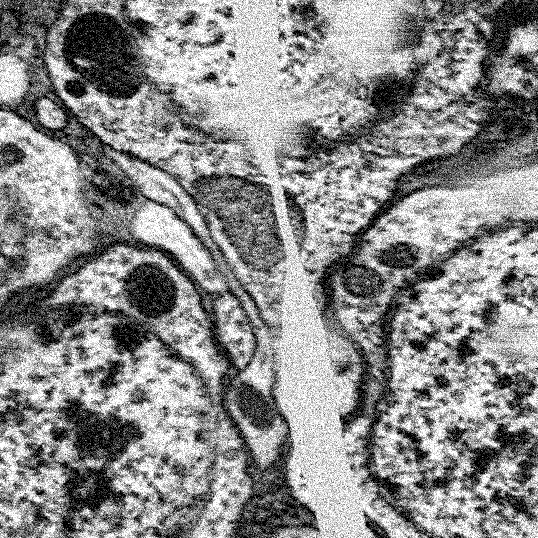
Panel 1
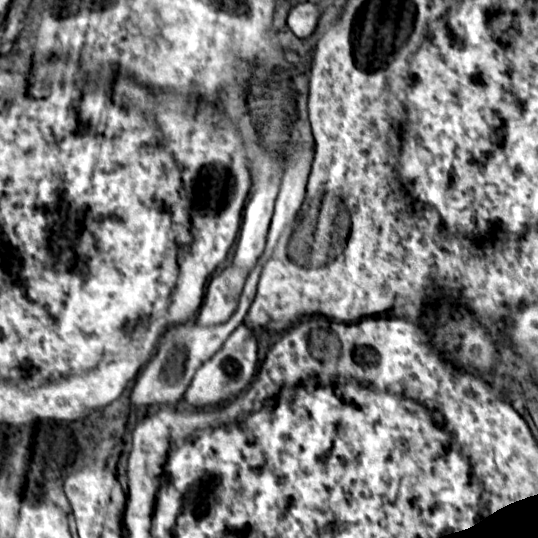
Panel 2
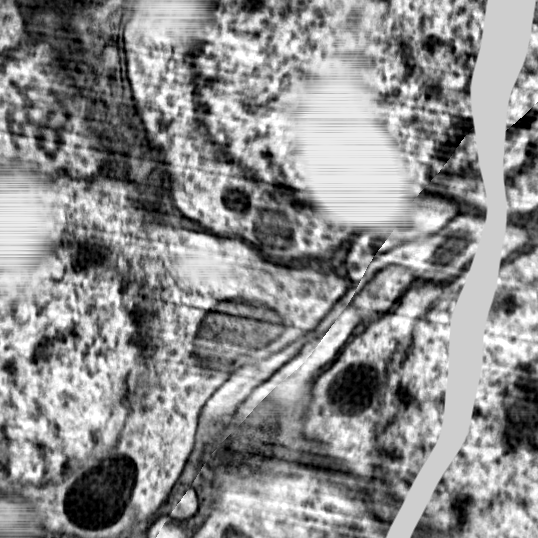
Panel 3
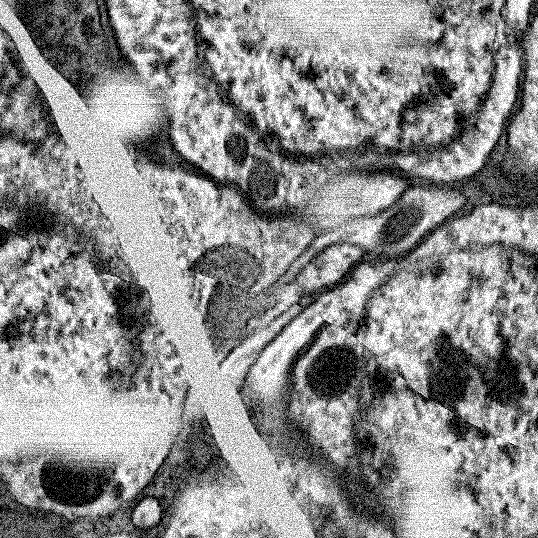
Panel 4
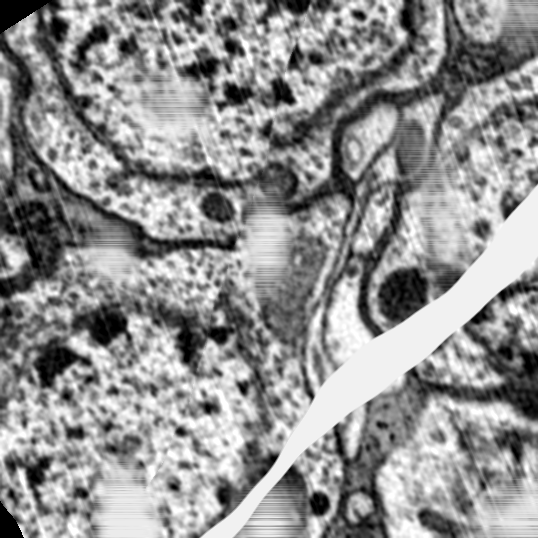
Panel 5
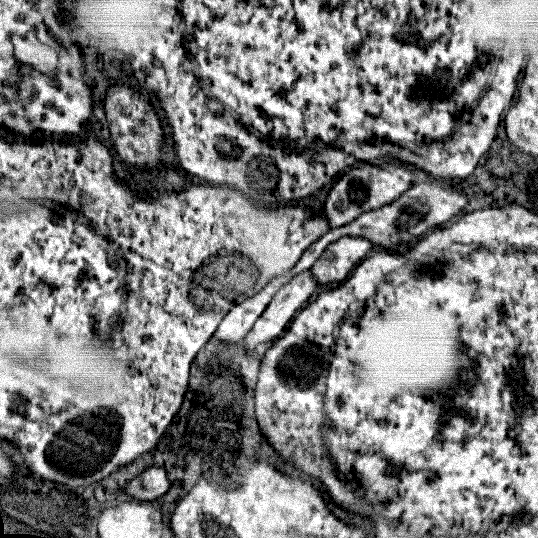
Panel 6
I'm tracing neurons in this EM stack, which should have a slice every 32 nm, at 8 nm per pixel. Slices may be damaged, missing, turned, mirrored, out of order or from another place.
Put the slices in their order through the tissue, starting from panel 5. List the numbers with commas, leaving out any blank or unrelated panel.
5, 1, 4, 3, 2, 6

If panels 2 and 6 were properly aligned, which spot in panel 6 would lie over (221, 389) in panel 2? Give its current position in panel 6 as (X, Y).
(375, 177)

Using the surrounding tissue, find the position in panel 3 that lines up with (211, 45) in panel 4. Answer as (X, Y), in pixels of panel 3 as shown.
(209, 108)

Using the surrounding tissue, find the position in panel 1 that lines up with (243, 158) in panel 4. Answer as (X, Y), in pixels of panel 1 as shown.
(389, 263)

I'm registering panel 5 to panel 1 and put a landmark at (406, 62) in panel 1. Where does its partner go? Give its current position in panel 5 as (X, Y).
(75, 338)

